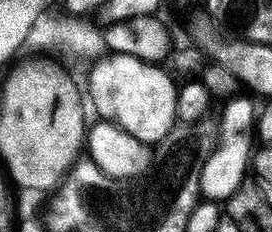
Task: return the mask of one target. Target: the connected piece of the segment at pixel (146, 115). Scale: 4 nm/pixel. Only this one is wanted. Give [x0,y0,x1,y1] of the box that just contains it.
[88,54,179,146]

